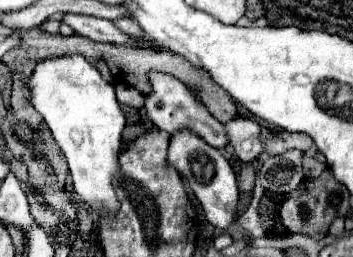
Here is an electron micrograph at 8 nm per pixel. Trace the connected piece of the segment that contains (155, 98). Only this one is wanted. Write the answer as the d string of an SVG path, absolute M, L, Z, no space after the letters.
M151 70L149 72L149 84L151 84L151 92L147 94L145 98L145 110L147 110L147 118L159 128L159 130L165 130L165 132L177 132L181 128L193 128L197 130L205 140L207 144L215 146L215 148L225 148L229 144L229 136L227 136L227 130L221 122L217 122L203 104L199 104L191 92L187 90L187 86L177 80L175 76L171 74L165 74L165 72L157 72L157 70Z

